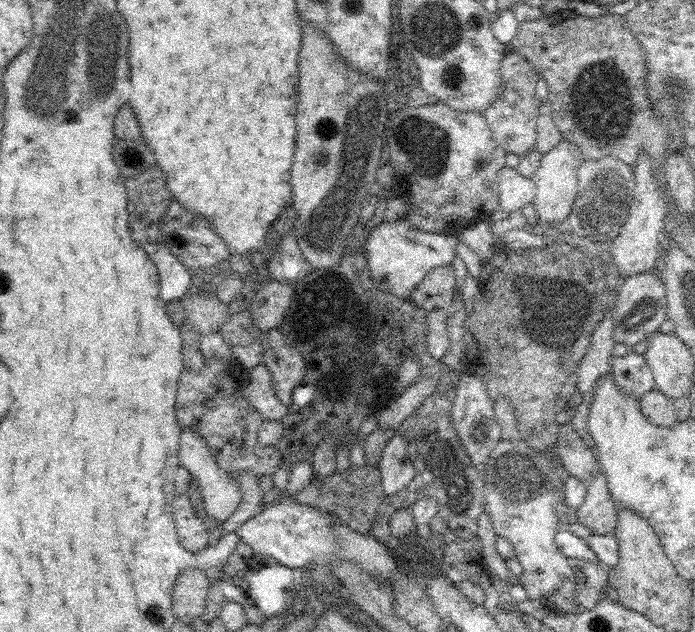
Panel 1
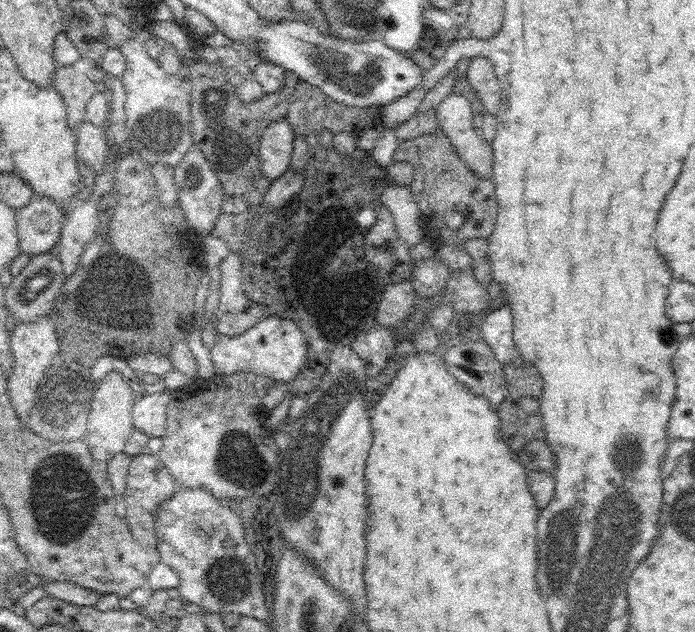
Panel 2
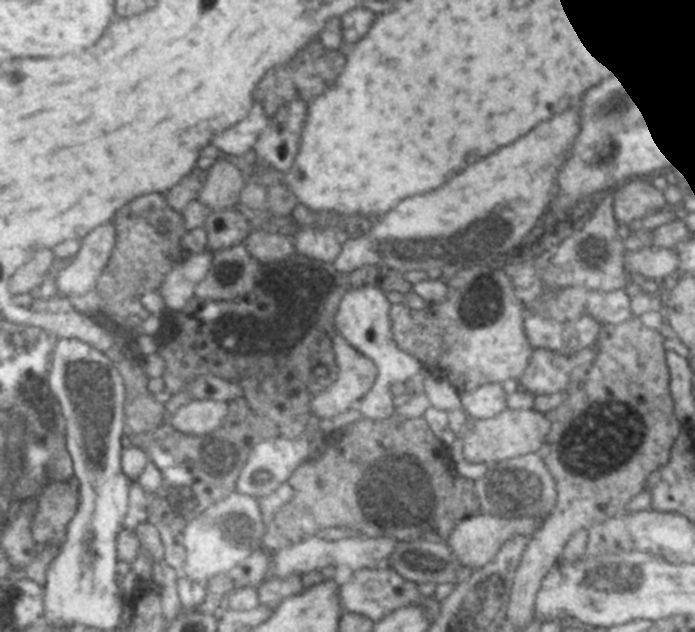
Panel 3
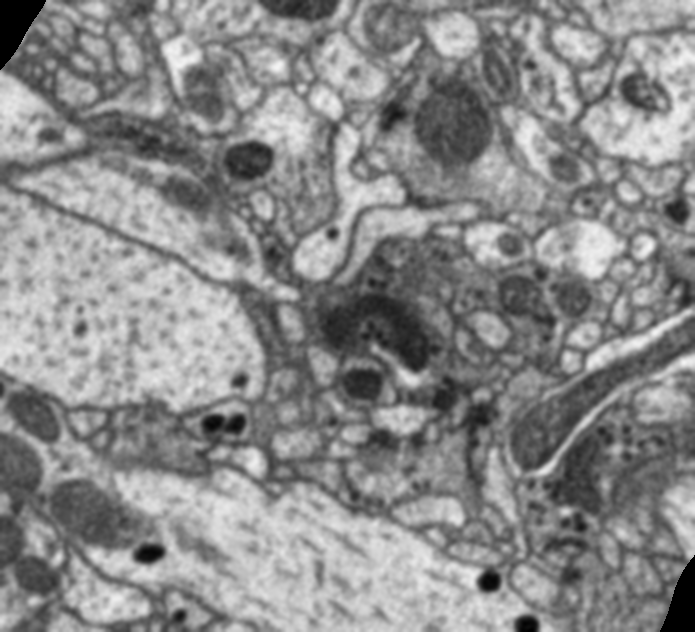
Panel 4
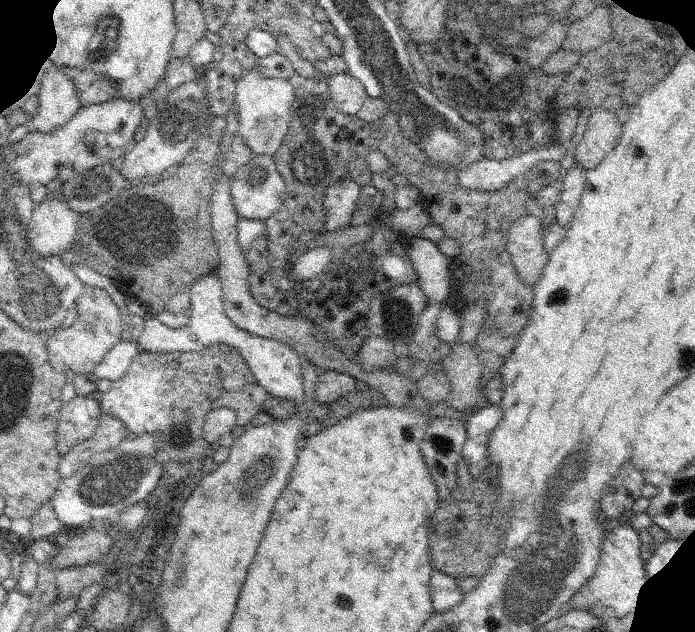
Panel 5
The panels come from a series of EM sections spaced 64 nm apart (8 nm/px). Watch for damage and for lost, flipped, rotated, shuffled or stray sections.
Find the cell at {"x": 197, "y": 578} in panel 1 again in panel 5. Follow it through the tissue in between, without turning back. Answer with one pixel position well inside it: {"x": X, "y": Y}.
{"x": 604, "y": 128}

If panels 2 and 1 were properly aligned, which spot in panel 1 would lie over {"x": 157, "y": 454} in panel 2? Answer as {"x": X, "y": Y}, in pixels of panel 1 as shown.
{"x": 508, "y": 152}

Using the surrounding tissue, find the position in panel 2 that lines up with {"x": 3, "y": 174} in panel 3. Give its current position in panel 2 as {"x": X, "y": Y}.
{"x": 584, "y": 101}

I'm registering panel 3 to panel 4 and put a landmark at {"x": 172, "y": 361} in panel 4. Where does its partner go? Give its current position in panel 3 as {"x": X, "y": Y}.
{"x": 353, "y": 128}

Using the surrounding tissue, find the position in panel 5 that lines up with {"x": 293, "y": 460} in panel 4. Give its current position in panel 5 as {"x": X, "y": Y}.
{"x": 475, "y": 387}

